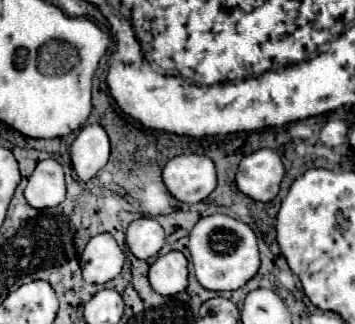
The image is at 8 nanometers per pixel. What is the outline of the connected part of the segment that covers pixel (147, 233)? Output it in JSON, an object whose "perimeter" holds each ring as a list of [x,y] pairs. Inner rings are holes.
{"perimeter":[[[140,217],[126,231],[126,245],[138,259],[154,257],[164,245],[164,229],[152,217]]]}

